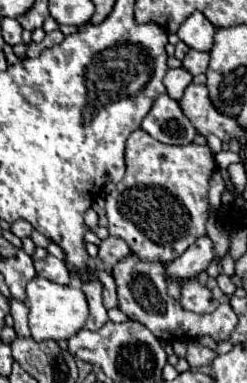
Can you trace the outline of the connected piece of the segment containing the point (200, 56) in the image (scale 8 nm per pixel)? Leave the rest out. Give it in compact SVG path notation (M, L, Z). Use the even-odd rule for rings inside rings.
M189 50L187 56L183 58L183 68L185 68L189 74L197 76L197 74L201 74L201 72L207 70L207 60L209 60L209 54L207 54L207 52Z

